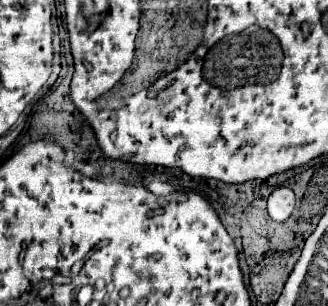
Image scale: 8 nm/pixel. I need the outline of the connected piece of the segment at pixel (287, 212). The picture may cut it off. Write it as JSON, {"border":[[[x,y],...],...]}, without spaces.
{"border":[[[276,187],[272,191],[272,195],[268,197],[268,215],[278,221],[284,223],[294,211],[294,193],[288,187]]]}

